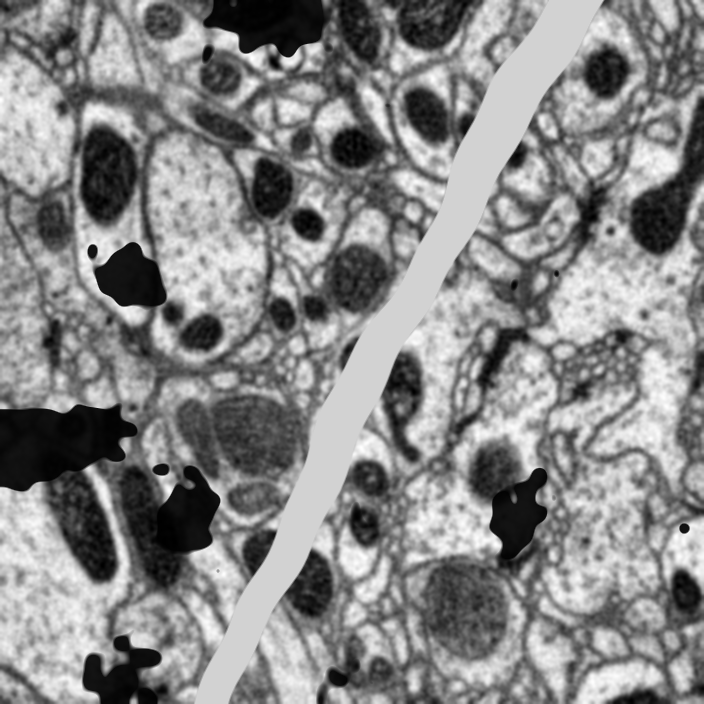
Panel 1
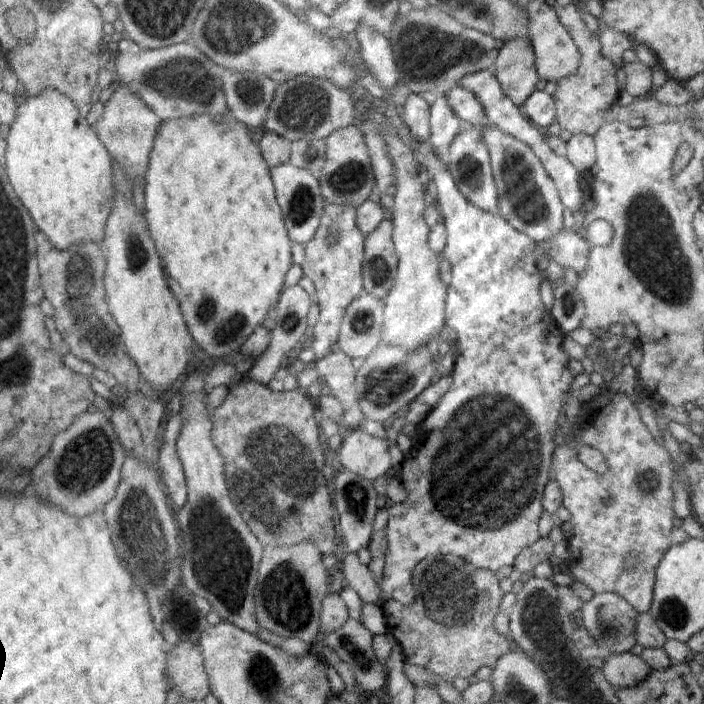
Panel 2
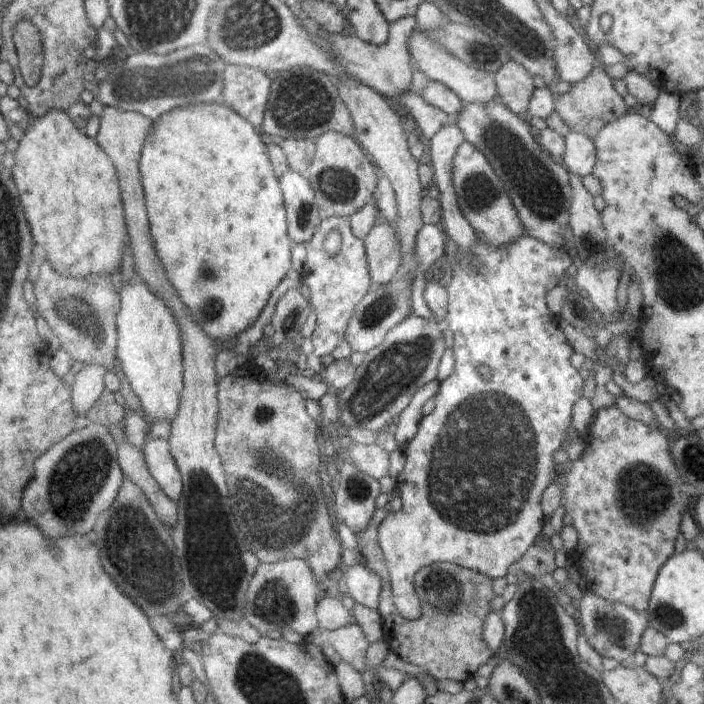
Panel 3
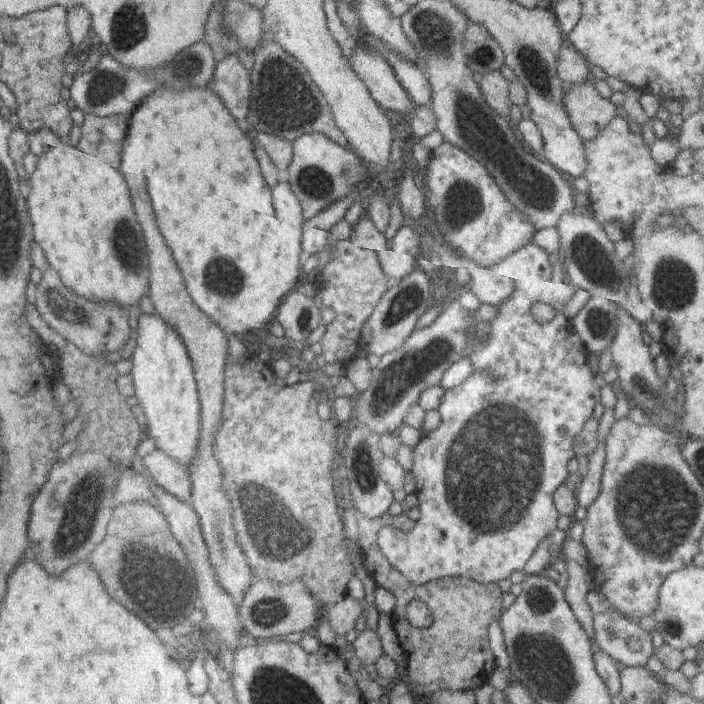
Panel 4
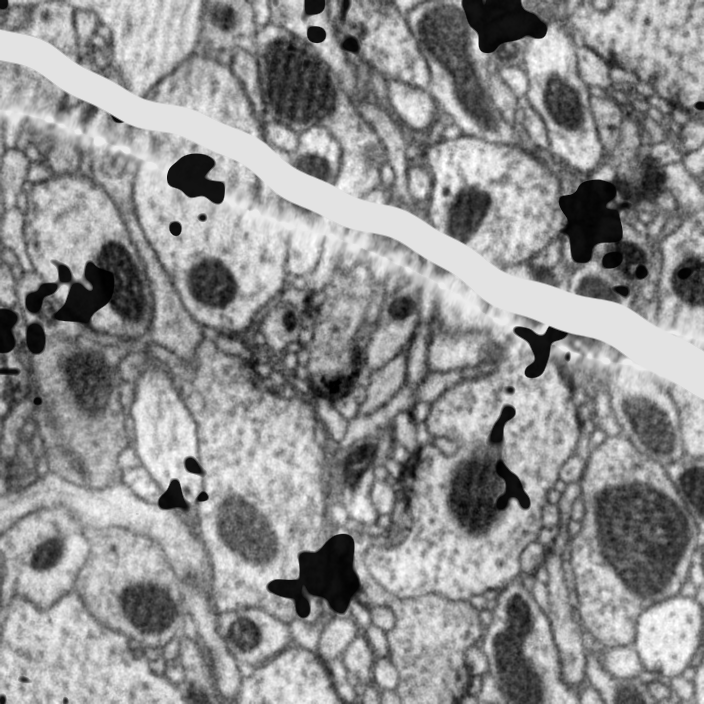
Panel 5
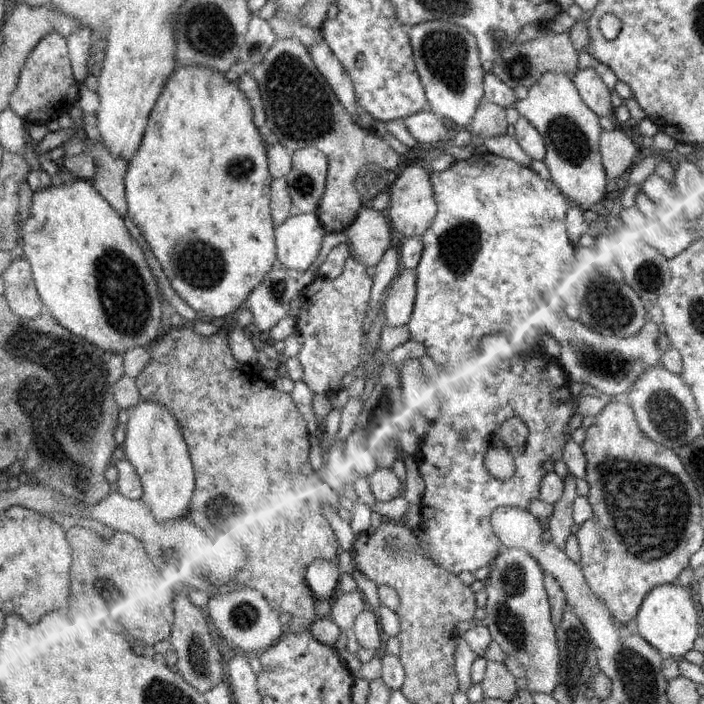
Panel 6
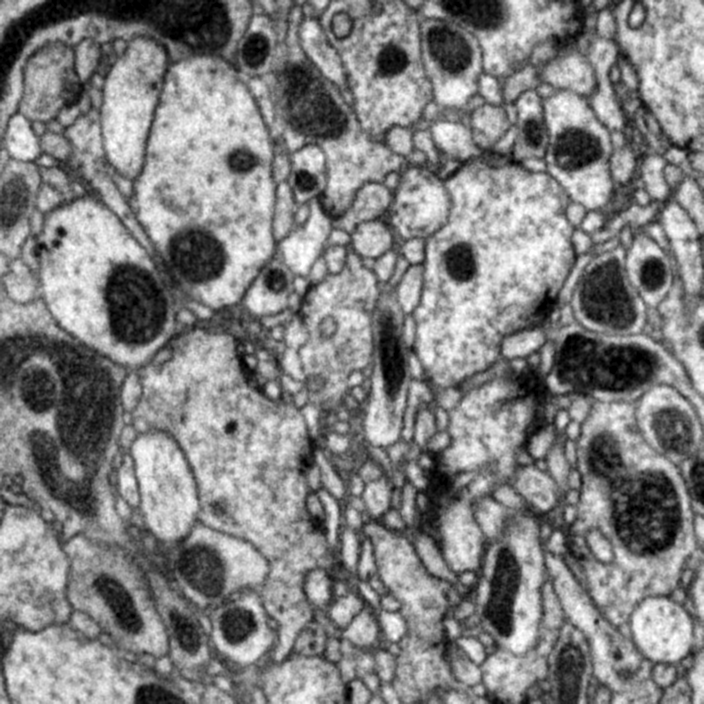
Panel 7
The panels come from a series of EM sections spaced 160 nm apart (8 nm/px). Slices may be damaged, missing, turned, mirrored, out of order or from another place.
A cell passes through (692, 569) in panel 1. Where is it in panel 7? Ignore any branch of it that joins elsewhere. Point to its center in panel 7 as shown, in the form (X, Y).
(663, 630)

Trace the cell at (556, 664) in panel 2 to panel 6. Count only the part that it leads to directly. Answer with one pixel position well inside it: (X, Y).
(517, 611)

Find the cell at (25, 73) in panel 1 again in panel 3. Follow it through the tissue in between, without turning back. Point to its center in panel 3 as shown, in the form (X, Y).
(71, 194)

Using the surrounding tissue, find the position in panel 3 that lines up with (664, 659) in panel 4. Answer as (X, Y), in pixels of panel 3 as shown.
(651, 655)

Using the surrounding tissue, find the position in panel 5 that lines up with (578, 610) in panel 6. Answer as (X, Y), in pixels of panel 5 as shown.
(573, 636)

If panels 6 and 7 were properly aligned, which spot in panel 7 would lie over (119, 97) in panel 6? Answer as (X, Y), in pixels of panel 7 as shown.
(123, 94)

